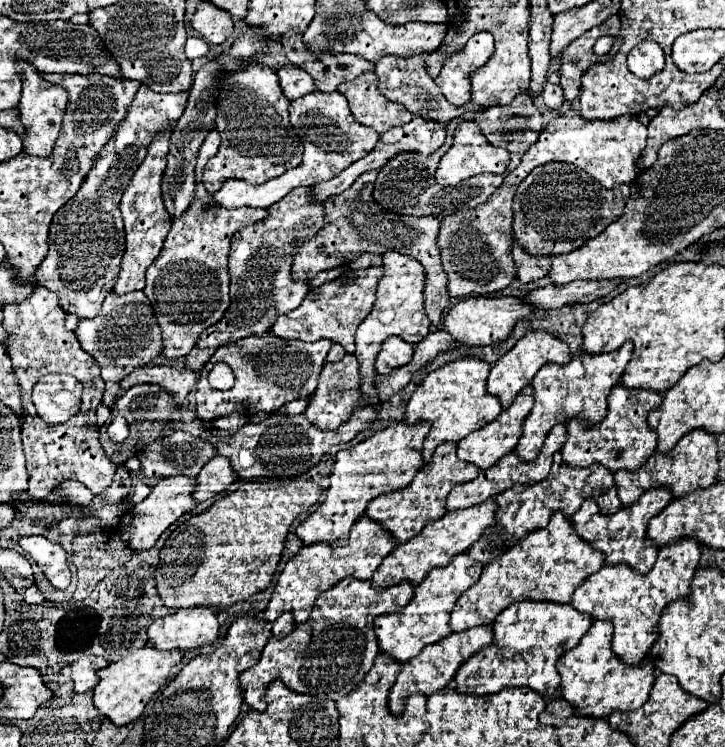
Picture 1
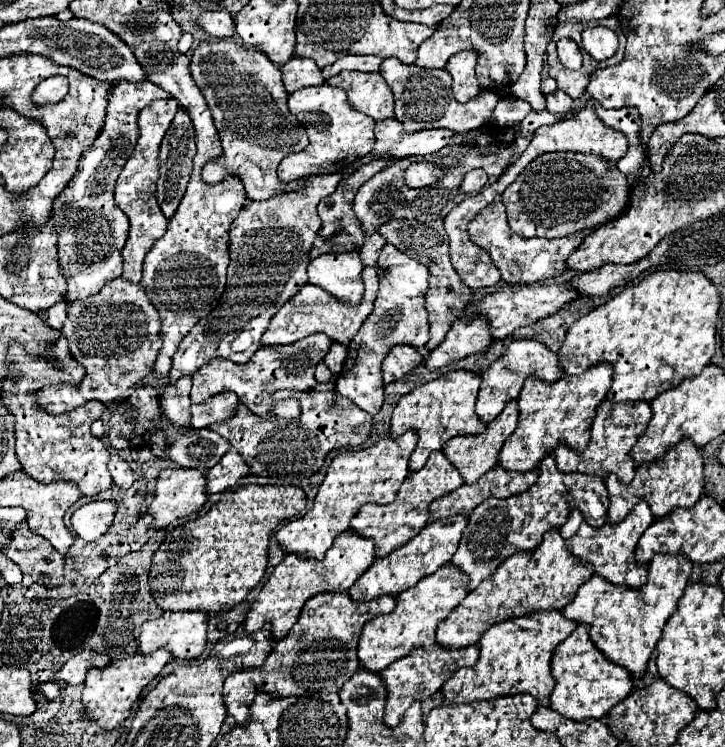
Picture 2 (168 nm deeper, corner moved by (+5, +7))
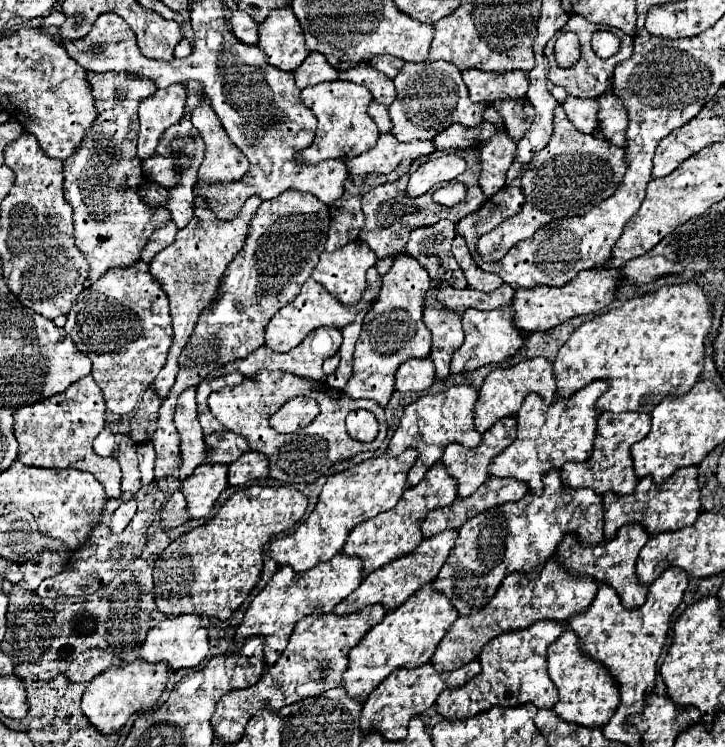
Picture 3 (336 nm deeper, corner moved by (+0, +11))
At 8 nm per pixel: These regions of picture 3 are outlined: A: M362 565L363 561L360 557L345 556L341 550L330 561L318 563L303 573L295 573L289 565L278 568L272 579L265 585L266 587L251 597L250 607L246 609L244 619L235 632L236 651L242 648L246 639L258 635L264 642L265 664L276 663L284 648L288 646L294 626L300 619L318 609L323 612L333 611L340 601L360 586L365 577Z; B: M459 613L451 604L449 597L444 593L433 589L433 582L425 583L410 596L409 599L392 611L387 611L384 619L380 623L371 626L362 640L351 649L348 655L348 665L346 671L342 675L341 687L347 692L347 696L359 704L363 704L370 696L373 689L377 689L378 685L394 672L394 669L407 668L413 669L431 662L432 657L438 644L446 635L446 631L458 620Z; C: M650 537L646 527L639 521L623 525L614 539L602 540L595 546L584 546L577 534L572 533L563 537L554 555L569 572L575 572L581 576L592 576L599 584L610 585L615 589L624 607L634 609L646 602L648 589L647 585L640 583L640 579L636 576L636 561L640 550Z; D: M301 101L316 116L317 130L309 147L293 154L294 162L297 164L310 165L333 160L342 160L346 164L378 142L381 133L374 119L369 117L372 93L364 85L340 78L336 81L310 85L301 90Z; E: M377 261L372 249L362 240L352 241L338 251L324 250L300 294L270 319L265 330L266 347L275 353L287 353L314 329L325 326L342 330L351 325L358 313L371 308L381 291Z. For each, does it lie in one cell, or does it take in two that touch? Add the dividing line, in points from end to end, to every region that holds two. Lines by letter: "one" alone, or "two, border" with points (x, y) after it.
A: one
B: one
C: one
D: one
E: two, border (374, 266), (366, 272), (366, 287), (363, 300), (353, 306), (344, 305), (311, 278)

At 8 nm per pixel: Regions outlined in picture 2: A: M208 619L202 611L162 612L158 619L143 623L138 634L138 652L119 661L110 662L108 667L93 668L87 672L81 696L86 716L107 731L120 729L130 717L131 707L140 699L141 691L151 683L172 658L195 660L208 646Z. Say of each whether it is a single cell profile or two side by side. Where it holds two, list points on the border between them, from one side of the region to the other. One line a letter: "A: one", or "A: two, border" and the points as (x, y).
A: two, border (137, 652), (146, 654), (161, 647), (172, 657)

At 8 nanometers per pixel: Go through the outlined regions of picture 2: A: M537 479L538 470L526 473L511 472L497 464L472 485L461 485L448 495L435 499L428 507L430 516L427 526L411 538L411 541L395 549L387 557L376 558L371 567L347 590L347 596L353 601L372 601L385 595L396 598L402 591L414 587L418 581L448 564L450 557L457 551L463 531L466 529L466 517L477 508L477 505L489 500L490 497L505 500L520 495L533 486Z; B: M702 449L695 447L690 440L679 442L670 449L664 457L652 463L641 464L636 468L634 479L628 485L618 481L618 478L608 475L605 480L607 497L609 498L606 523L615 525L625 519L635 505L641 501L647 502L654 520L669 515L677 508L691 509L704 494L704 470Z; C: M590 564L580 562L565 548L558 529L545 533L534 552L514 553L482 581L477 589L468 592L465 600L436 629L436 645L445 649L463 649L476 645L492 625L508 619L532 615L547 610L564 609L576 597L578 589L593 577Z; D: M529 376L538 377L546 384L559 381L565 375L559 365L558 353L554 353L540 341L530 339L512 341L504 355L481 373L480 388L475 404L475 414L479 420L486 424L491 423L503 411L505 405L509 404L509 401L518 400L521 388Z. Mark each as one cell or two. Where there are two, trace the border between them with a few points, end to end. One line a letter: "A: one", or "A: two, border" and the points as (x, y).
A: two, border (467, 514), (454, 515), (444, 520), (435, 520), (428, 523)
B: one
C: one
D: one

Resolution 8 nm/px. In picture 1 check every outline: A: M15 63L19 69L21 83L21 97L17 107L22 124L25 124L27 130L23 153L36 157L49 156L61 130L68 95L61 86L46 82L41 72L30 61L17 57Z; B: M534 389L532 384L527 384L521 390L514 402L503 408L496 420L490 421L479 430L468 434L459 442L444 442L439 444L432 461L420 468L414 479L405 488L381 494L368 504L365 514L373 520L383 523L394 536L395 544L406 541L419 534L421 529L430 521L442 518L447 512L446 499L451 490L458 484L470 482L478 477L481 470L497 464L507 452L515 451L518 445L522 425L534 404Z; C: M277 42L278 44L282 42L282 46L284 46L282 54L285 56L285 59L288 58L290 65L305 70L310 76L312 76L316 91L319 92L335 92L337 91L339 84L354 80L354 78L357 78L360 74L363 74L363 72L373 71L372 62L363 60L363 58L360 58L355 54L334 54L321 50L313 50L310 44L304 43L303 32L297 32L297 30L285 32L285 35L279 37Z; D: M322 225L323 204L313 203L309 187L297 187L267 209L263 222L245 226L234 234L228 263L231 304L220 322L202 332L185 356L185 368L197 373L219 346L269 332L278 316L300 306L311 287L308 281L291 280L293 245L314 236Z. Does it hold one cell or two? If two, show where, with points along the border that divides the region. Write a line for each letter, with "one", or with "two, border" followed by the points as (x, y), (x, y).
A: one
B: two, border (457, 443), (456, 454), (461, 459), (471, 462), (481, 469)
C: one
D: one

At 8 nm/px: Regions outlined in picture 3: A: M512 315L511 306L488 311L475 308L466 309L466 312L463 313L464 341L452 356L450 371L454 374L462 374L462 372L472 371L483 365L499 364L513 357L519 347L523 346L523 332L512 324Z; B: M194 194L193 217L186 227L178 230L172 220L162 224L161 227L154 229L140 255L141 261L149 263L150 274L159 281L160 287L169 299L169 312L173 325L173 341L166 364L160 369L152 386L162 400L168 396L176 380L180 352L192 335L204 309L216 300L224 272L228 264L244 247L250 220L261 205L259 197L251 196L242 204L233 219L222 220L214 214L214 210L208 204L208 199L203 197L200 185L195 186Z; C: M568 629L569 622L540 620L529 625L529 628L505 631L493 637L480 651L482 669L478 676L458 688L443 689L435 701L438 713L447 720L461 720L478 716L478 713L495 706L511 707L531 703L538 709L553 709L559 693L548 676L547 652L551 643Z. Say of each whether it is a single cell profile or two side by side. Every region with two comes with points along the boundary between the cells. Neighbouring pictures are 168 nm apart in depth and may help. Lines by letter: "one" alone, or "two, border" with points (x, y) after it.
A: one
B: two, border (179, 230), (172, 242), (162, 248), (149, 264)
C: one

